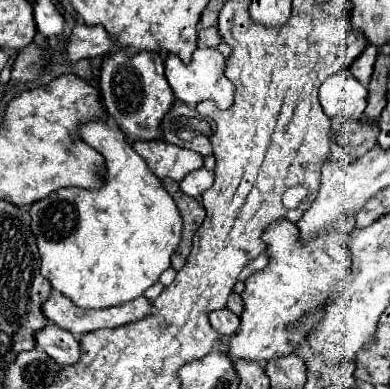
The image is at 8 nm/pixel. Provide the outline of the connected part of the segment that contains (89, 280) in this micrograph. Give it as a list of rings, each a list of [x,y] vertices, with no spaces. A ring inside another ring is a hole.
[[[91,120],[79,126],[79,136],[85,144],[101,152],[105,160],[105,184],[97,190],[61,188],[49,198],[31,204],[31,232],[35,234],[41,256],[41,274],[53,290],[65,294],[79,308],[119,306],[139,298],[171,266],[171,254],[181,240],[183,224],[175,200],[165,192],[159,178],[149,172],[145,160],[125,142],[121,128],[107,120]]]

